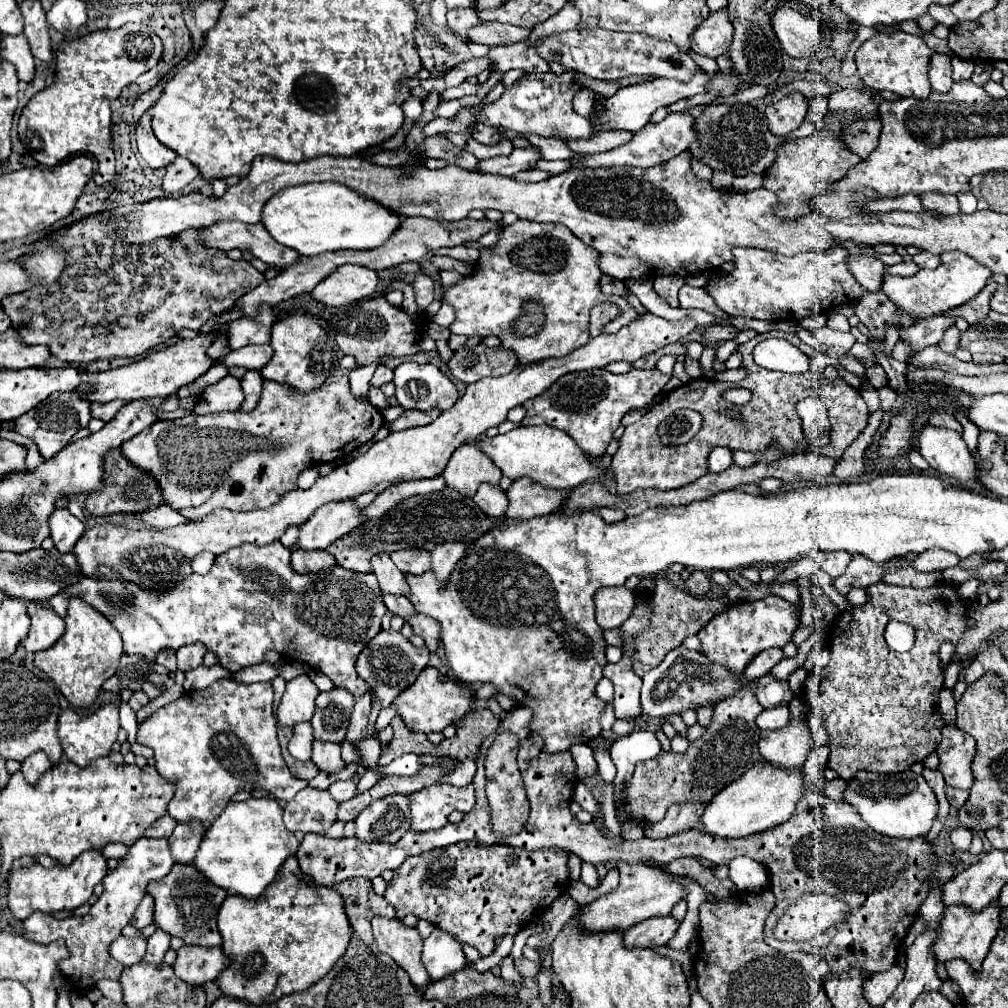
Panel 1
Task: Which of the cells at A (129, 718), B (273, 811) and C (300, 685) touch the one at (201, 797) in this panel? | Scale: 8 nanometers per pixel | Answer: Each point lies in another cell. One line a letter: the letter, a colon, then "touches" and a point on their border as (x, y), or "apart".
A: touches (137, 731)
B: touches (218, 815)
C: touches (274, 713)

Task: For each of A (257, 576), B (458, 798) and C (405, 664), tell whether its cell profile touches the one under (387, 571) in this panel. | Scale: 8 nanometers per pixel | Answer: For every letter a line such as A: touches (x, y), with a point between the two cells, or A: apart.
A: touches (378, 582)
B: apart
C: apart

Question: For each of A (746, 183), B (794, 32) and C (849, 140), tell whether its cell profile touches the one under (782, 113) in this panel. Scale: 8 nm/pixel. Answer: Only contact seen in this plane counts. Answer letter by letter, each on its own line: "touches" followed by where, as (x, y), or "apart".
A: apart
B: apart
C: apart

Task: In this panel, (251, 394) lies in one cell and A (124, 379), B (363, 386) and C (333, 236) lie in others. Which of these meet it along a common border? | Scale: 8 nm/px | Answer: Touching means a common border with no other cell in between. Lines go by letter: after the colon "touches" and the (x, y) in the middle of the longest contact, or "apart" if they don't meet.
A: apart
B: apart
C: apart

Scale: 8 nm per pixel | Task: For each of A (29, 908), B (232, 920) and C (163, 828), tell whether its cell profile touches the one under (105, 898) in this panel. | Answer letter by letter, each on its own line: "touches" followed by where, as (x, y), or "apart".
A: touches (35, 912)
B: apart
C: touches (156, 837)

